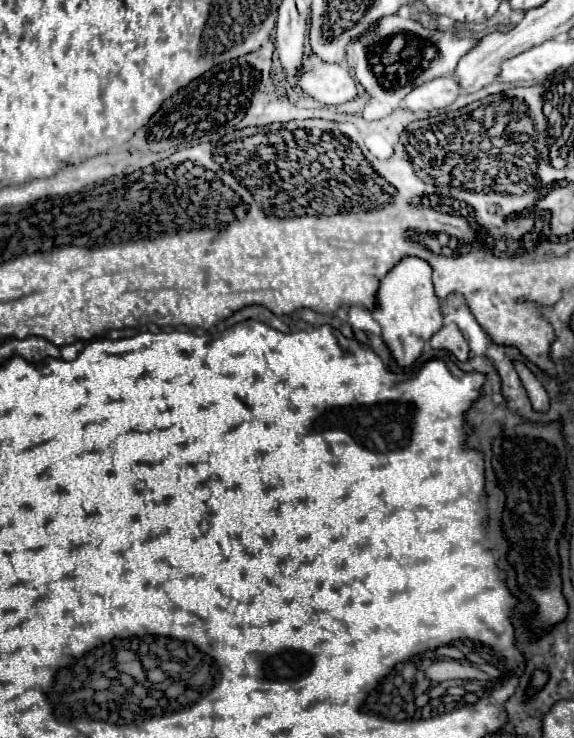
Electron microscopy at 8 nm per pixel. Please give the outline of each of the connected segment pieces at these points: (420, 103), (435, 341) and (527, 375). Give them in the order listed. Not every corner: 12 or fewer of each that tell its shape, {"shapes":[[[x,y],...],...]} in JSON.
{"shapes":[[[452,77],[414,87],[404,109],[414,113],[450,107],[460,89]],[[454,323],[430,339],[432,349],[450,351],[466,361],[470,347]],[[514,361],[532,409],[546,413],[550,397],[522,361]]]}

